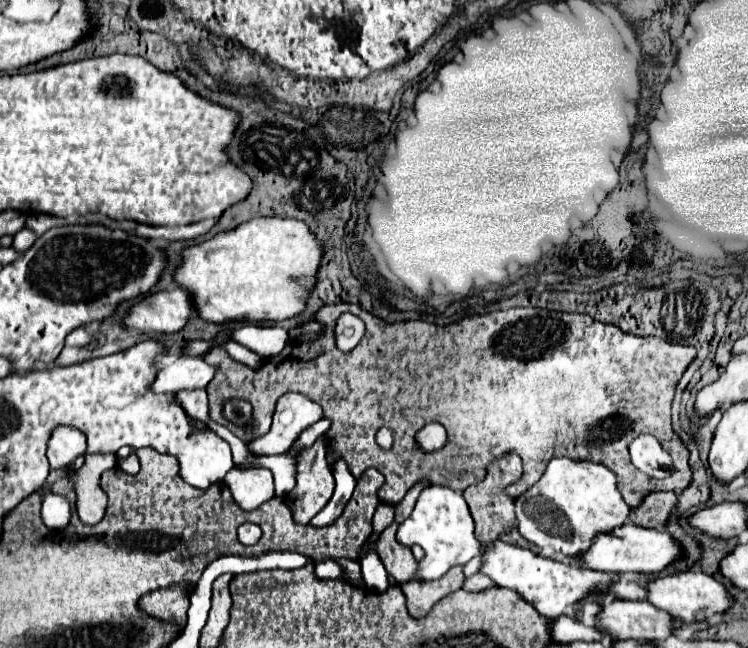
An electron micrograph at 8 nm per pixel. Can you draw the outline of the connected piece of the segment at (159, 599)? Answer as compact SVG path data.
M172 584L162 590L148 592L138 600L138 608L148 616L178 626L186 626L188 606L190 606L190 588L186 588L186 584Z

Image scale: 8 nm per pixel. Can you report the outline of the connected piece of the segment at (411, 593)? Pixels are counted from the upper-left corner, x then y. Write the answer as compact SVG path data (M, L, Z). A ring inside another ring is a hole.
M454 566L454 568L450 568L450 572L446 572L438 580L400 584L400 588L406 596L408 614L414 618L426 616L438 600L442 600L450 592L456 592L462 586L462 580L464 580L462 566Z

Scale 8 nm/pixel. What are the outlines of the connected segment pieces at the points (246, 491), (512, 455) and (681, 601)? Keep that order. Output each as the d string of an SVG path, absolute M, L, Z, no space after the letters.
M232 468L226 474L226 484L242 510L256 510L272 498L270 472L266 468Z
M506 452L504 456L500 456L498 460L494 460L488 470L486 470L486 478L470 488L464 490L464 498L470 506L474 524L476 524L476 536L480 540L496 540L502 532L510 530L516 520L514 520L514 500L510 496L504 494L504 488L512 482L516 482L522 476L522 460L518 458L516 452Z
M694 570L674 572L668 576L658 576L654 580L648 580L646 600L658 606L660 610L668 612L672 618L680 618L682 622L700 622L702 618L722 614L732 606L732 600L720 582L716 582L712 576L704 572L694 572Z

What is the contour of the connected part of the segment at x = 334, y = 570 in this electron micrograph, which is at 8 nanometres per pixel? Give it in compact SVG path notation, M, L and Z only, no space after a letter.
M326 560L326 562L318 562L314 566L314 572L318 578L342 578L342 568L334 562L334 560Z

